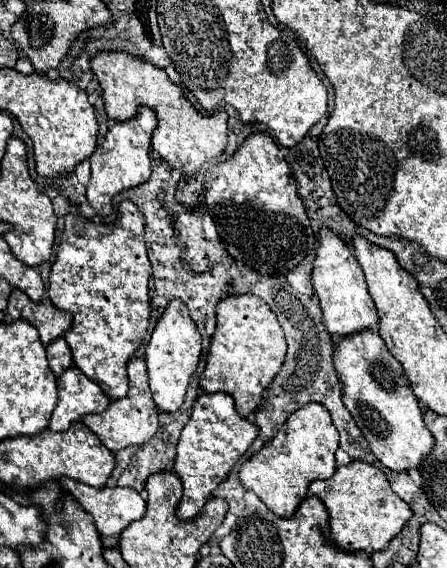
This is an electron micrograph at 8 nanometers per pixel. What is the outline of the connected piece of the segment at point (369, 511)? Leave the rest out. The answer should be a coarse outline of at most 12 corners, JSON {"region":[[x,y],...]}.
{"region":[[339,465],[309,491],[343,551],[383,551],[413,517],[385,473]]}

